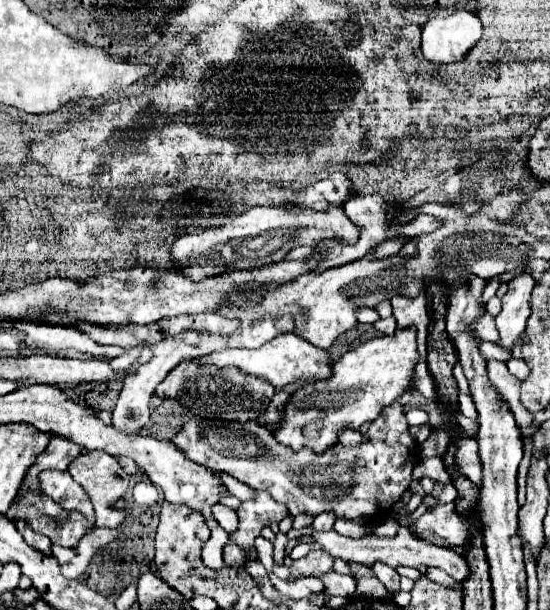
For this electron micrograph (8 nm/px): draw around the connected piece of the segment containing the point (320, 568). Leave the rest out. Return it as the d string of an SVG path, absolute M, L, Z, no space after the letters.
M314 549L306 557L296 559L290 565L290 573L294 579L308 577L308 575L322 575L328 573L330 569L332 569L332 557L322 549Z

